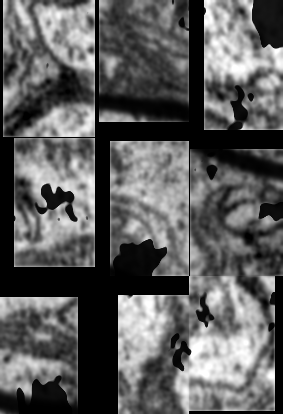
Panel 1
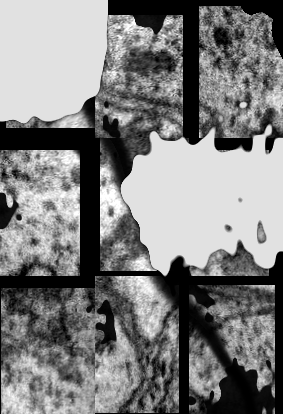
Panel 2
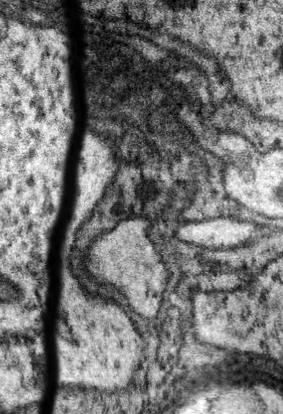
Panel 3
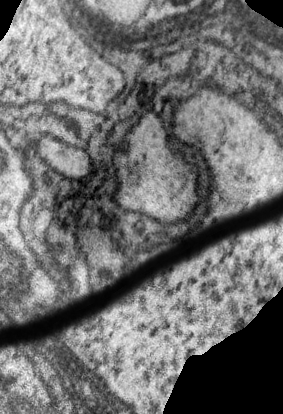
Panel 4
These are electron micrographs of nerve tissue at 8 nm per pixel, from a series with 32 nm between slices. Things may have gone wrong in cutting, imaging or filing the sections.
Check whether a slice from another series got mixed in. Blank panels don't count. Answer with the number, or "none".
none

